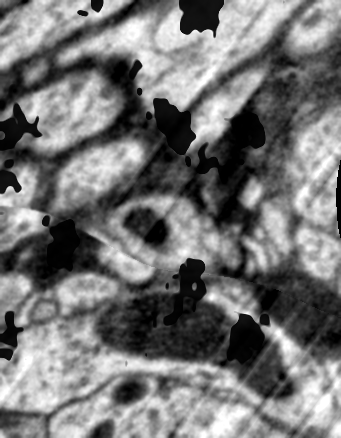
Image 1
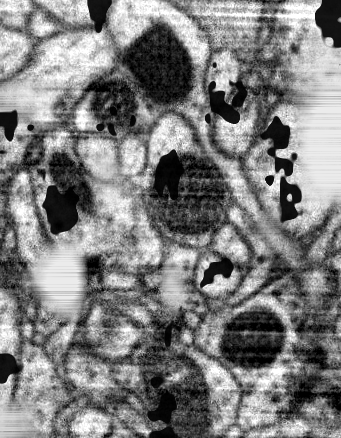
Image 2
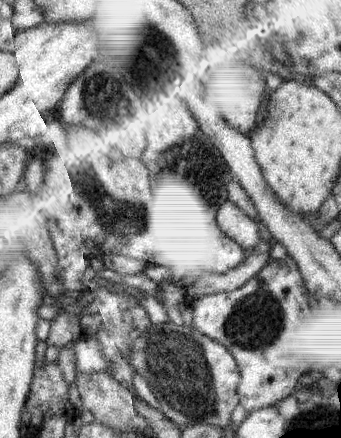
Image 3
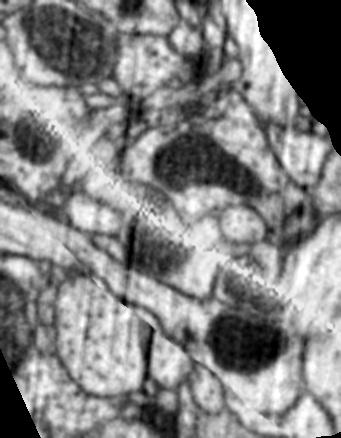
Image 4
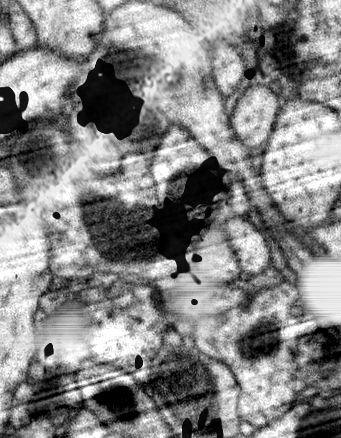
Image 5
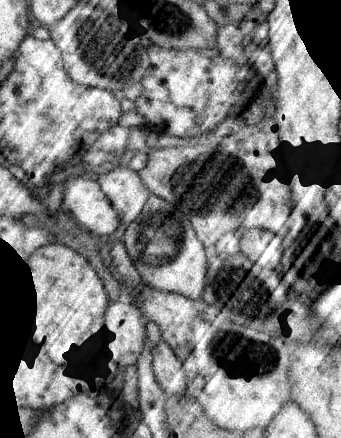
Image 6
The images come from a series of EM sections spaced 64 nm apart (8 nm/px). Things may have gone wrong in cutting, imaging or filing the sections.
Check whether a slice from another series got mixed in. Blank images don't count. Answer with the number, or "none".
1

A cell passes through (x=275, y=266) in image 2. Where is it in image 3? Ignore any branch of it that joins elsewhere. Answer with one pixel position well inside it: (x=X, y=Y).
(x=207, y=283)

